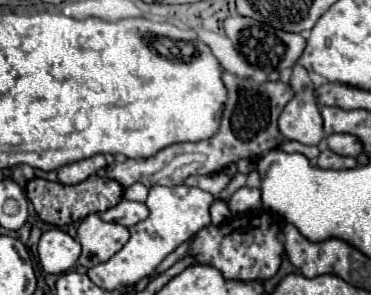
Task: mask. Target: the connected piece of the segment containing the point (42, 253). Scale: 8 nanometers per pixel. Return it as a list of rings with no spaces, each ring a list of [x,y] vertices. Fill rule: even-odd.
[[[58,228],[44,232],[38,242],[38,258],[46,274],[60,276],[62,272],[72,270],[80,258],[80,252],[82,246],[70,234]]]

